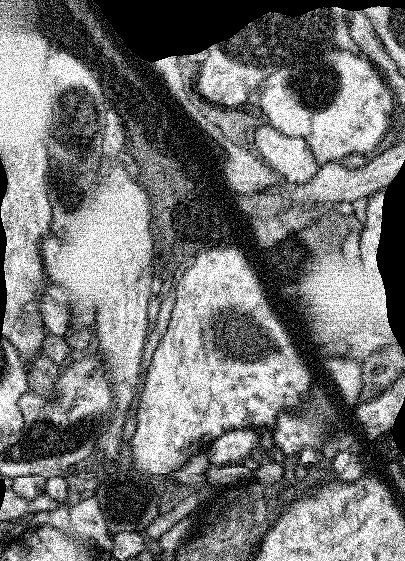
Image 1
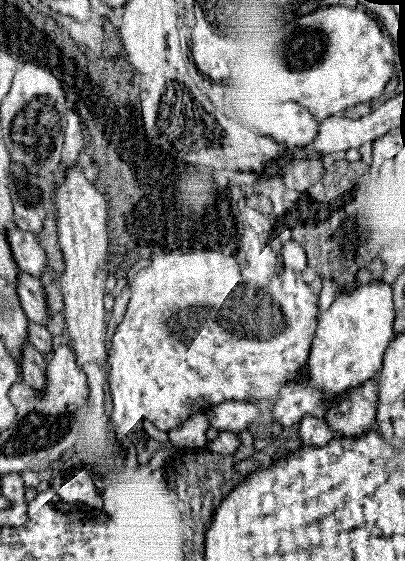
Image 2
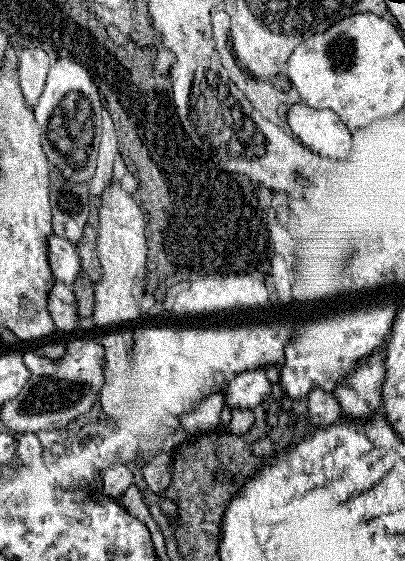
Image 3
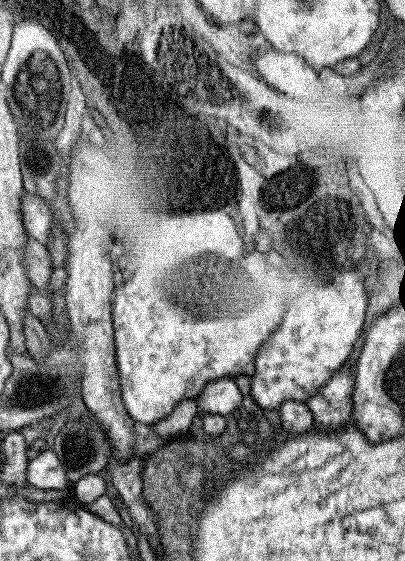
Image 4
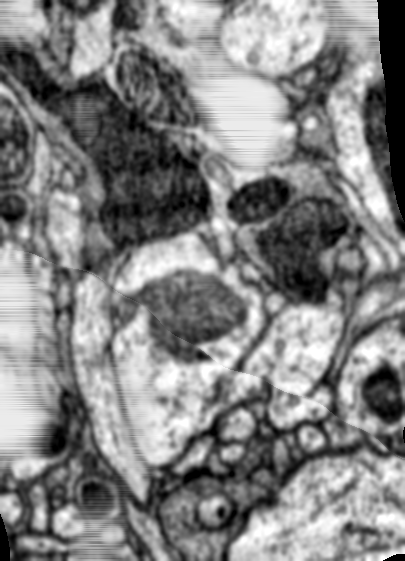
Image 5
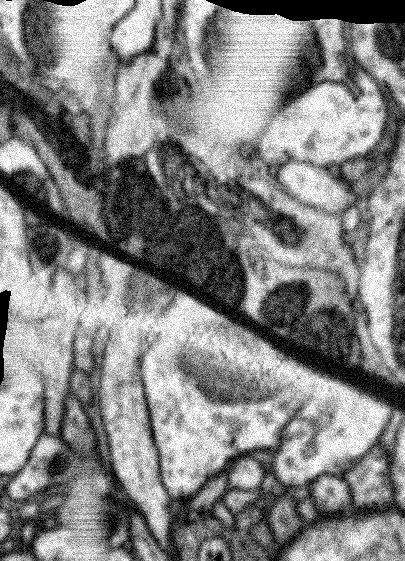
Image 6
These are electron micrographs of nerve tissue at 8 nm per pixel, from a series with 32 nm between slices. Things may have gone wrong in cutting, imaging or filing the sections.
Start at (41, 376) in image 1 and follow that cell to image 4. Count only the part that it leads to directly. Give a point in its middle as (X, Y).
(39, 345)

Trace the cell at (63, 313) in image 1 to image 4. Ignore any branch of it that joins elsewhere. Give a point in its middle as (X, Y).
(38, 257)

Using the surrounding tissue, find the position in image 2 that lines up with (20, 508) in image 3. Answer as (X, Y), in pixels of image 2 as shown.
(21, 536)

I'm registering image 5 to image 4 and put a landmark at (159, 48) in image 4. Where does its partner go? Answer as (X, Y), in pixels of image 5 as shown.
(119, 74)

